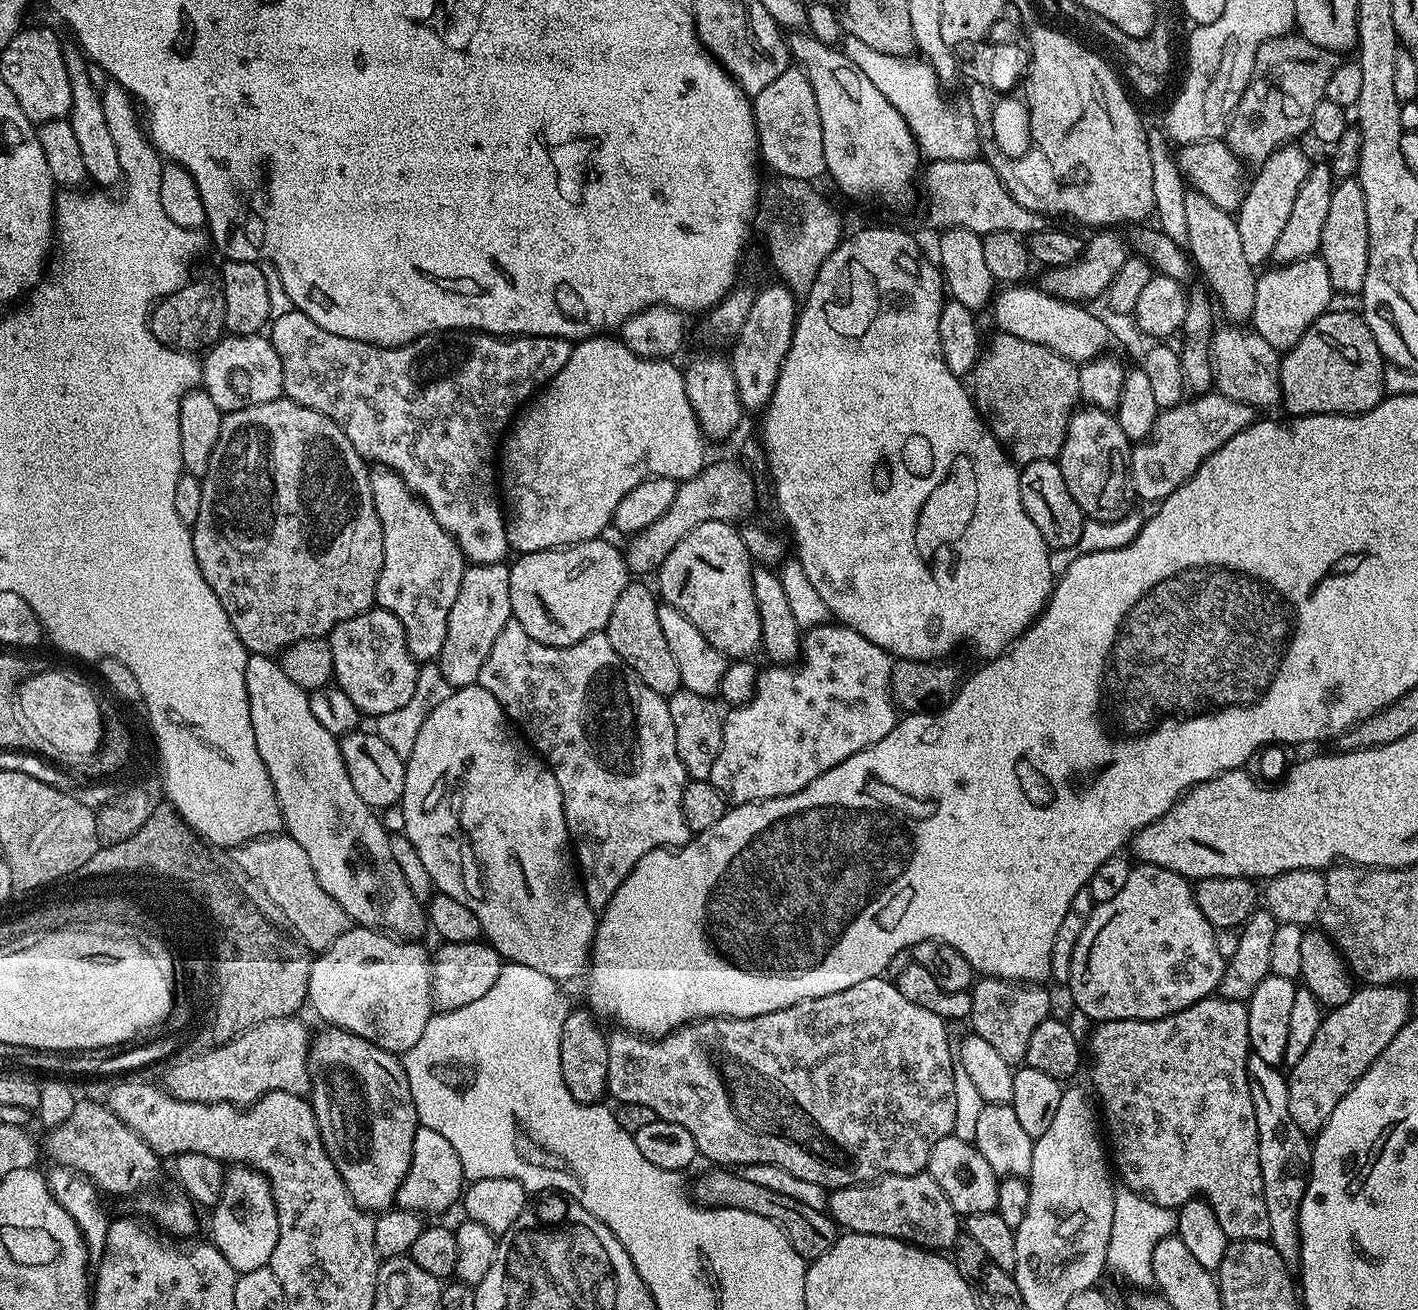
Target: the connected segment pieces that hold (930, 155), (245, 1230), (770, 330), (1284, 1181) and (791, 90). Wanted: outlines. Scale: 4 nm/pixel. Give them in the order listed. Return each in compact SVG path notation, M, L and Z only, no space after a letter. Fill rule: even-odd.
M848 38L843 41L842 51L846 59L870 82L879 93L906 118L906 126L916 139L916 145L920 148L921 157L933 160L975 160L981 155L980 135L976 129L976 120L971 111L952 112L940 93L942 82L936 77L936 72L928 67L927 63L915 64L915 59L895 56L894 54L882 54L878 50L870 50L866 42Z
M251 1166L229 1167L224 1173L224 1189L220 1200L216 1203L216 1207L211 1209L210 1216L212 1216L211 1243L216 1245L222 1258L226 1258L226 1262L230 1262L230 1266L237 1274L267 1268L271 1265L274 1246L278 1246L280 1237L278 1234L278 1210L274 1206L274 1194L270 1190L268 1179L261 1172L257 1172Z
M775 282L769 288L761 287L757 291L754 298L754 306L750 306L750 314L746 314L746 318L742 322L742 330L734 338L731 345L732 356L730 355L730 363L732 373L734 374L734 382L738 386L738 398L740 399L741 409L757 408L763 410L768 407L768 403L772 401L772 395L776 389L778 382L778 374L782 362L786 358L786 354L790 350L790 342L792 335L796 329L796 318L798 315L798 298L788 289L788 285L783 282Z
M1255 1054L1249 1055L1248 1058L1248 1081L1250 1082L1250 1100L1254 1102L1254 1118L1258 1122L1258 1162L1262 1166L1262 1190L1266 1194L1266 1215L1270 1217L1270 1243L1274 1246L1274 1250L1278 1250L1278 1254L1282 1254L1282 1262L1286 1262L1289 1266L1299 1265L1300 1262L1300 1231L1298 1230L1298 1214L1302 1204L1302 1194L1308 1185L1308 1168L1312 1165L1312 1145L1310 1143L1309 1133L1303 1132L1298 1126L1298 1122L1294 1122L1294 1117L1290 1114L1290 1090L1288 1089L1287 1075L1270 1062L1262 1062L1262 1058L1258 1058Z
M790 66L782 74L778 74L778 78L774 78L774 82L770 82L770 86L766 86L766 90L762 90L752 100L752 114L756 122L756 143L758 145L758 156L761 161L764 160L782 176L785 181L790 179L804 179L813 182L819 181L819 176L822 177L827 173L828 167L826 166L826 150L822 142L822 118L818 118L818 102L814 102L814 86L810 86L808 75L804 73L803 68L799 66Z

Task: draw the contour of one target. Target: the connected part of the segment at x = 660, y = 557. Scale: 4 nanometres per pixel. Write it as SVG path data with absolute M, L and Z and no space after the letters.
M720 460L717 464L709 463L697 476L683 481L674 494L674 502L670 502L670 510L658 518L658 522L650 522L646 530L635 533L629 539L627 548L623 549L624 561L628 564L629 573L636 578L644 578L647 572L655 573L660 564L694 530L694 526L702 526L702 522L711 520L727 520L737 522L748 516L756 508L756 484L754 476L743 467L735 468L732 464Z

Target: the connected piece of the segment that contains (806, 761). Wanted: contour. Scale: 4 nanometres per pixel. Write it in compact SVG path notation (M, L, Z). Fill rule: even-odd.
M827 622L807 629L802 636L798 666L768 666L765 672L763 669L756 677L756 690L752 693L752 697L746 703L733 707L729 711L732 712L729 716L727 713L723 717L722 750L718 750L718 758L714 758L714 770L710 777L712 784L732 806L756 804L759 800L773 800L779 796L789 796L810 786L814 778L826 774L826 770L838 766L838 762L846 762L846 758L858 754L858 750L869 748L871 744L877 744L882 738L886 738L886 734L890 734L890 730L894 730L898 722L898 709L896 703L892 701L892 687L890 686L893 663L893 657L889 656L886 650L882 650L882 646L874 646L874 642L862 638L862 634L858 634L853 628L844 627L839 622Z

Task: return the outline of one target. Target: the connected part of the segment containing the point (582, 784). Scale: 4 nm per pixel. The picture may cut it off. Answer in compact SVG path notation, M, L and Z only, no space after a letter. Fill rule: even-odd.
M510 619L506 622L506 626L502 626L502 634L498 634L498 638L494 638L494 646L490 646L490 654L486 654L486 662L482 662L478 683L486 690L490 690L490 694L494 694L494 698L498 698L498 702L504 707L504 713L508 715L509 720L523 733L540 759L548 765L554 778L558 778L558 786L562 790L562 806L566 814L568 839L574 849L578 875L584 885L586 902L590 902L590 906L597 914L604 911L610 898L614 898L618 886L622 886L624 879L634 870L634 866L638 866L638 862L646 854L650 854L655 848L676 850L688 843L690 833L682 818L682 790L690 777L684 771L682 762L678 758L674 722L670 722L667 699L654 690L650 690L650 686L646 686L646 682L642 682L642 678L638 678L636 671L616 653L614 646L610 646L610 638L607 634L595 632L582 638L582 642L578 642L574 646L555 648L530 638L530 634L526 634L526 630L522 630L522 626L517 620Z

